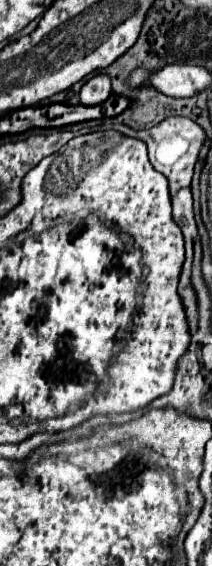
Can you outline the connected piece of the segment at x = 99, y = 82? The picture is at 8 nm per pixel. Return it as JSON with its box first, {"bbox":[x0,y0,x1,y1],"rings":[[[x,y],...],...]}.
{"bbox":[80,75,110,105],"rings":[[[96,75],[84,83],[80,91],[82,105],[100,105],[110,97],[110,79],[106,75]]]}

